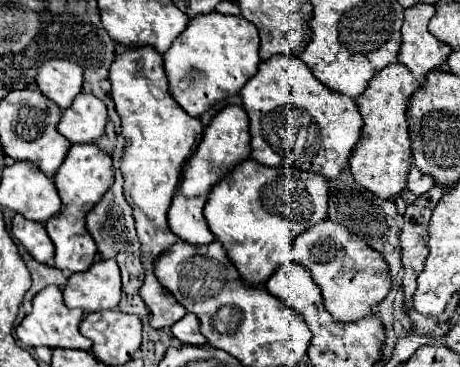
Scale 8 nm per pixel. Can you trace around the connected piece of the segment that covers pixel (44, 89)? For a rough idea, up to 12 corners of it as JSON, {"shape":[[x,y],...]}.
{"shape":[[66,60],[40,66],[36,84],[66,110],[82,92],[82,68]]}

